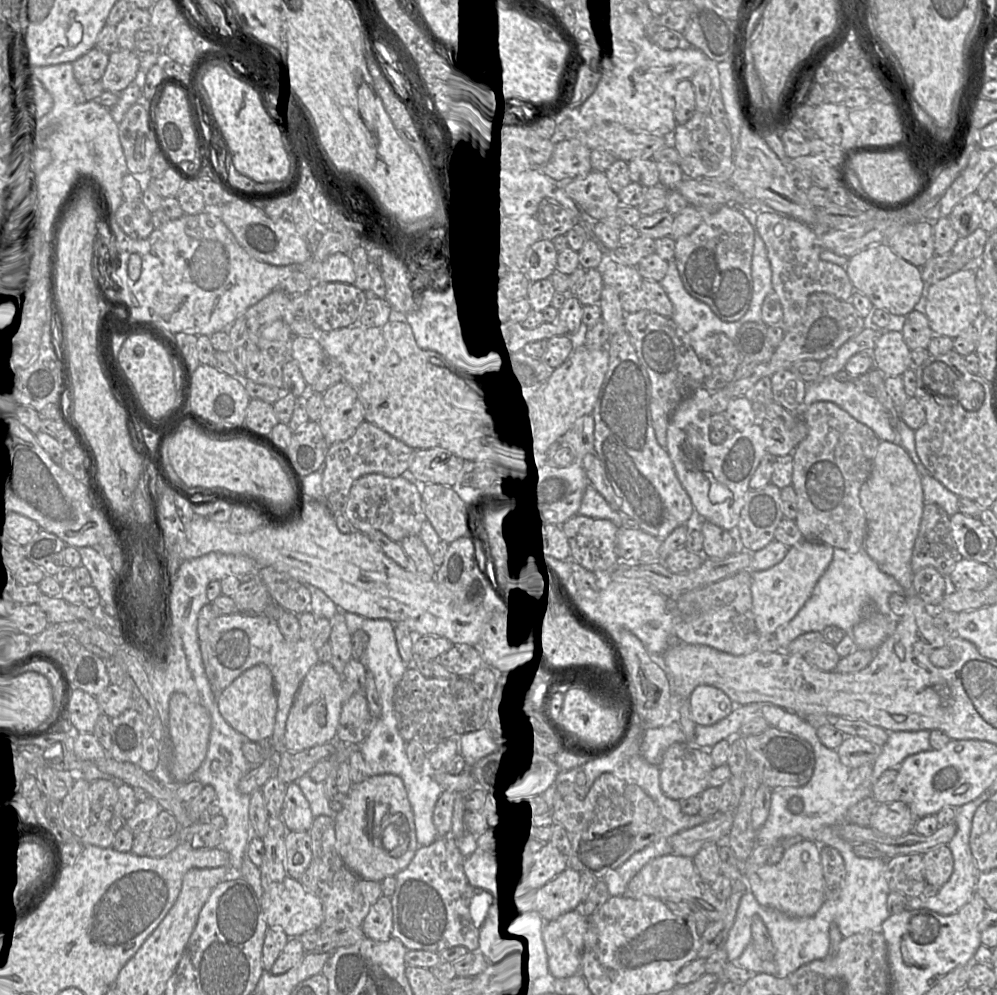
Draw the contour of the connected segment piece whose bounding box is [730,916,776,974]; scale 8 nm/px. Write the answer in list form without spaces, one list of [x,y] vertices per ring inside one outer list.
[[[759,916],[752,919],[751,943],[739,958],[730,962],[750,972],[776,974],[773,940]]]

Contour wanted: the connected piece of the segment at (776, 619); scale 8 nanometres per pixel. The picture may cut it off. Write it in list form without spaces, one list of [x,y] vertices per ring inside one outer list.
[[[802,542],[789,546],[784,558],[763,571],[750,571],[752,614],[760,635],[774,634],[776,629],[791,620],[807,599],[814,584],[829,566],[834,547],[821,542]]]

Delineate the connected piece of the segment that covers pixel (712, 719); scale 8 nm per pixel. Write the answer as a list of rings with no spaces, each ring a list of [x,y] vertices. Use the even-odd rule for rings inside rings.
[[[699,685],[687,699],[692,721],[698,726],[710,726],[728,716],[735,704],[721,690]]]

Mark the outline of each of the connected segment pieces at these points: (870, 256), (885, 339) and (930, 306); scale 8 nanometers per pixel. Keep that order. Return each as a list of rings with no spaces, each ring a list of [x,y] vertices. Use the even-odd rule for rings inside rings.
[[[887,244],[874,245],[848,258],[845,269],[854,291],[865,295],[873,307],[891,315],[907,316],[922,295],[920,268],[902,259]]]
[[[886,332],[873,348],[874,368],[886,377],[902,376],[909,367],[910,352],[901,332]]]
[[[960,270],[932,284],[928,290],[925,316],[930,328],[939,335],[955,338],[981,315],[980,295],[976,287],[975,272]]]

